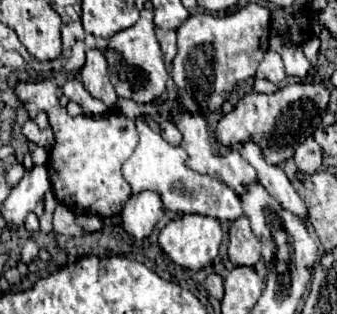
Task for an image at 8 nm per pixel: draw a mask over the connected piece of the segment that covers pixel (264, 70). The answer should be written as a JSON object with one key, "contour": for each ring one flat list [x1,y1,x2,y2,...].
{"contour":[[267,51,257,73,255,73,257,79,269,79,273,83,281,83,287,75,285,75,285,69,283,69,283,61,281,61,281,55,275,53,275,51]]}

